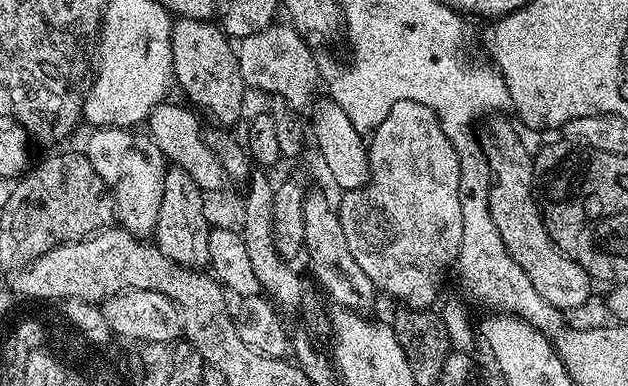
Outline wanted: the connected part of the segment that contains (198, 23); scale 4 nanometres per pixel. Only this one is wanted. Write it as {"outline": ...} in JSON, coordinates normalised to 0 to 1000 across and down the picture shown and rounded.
{"outline":[[[288,41],[275,62],[272,124],[275,199],[280,220],[288,220],[290,238],[303,254],[299,262],[322,298],[334,295],[347,329],[371,332],[365,326],[374,324],[384,295],[384,262],[393,246],[393,225],[381,187],[377,132],[365,91],[338,54]]]}

